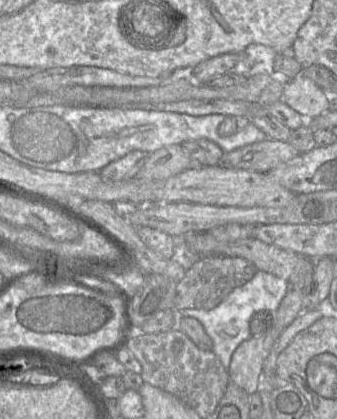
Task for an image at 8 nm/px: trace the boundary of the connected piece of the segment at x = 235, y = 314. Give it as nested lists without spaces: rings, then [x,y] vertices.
[[[258,270],[255,275],[244,285],[235,288],[215,308],[184,309],[180,311],[181,316],[193,317],[204,327],[206,333],[212,339],[212,351],[219,358],[228,371],[231,357],[235,349],[252,335],[250,333],[250,320],[260,311],[274,312],[279,307],[287,291],[288,282],[273,274]]]

